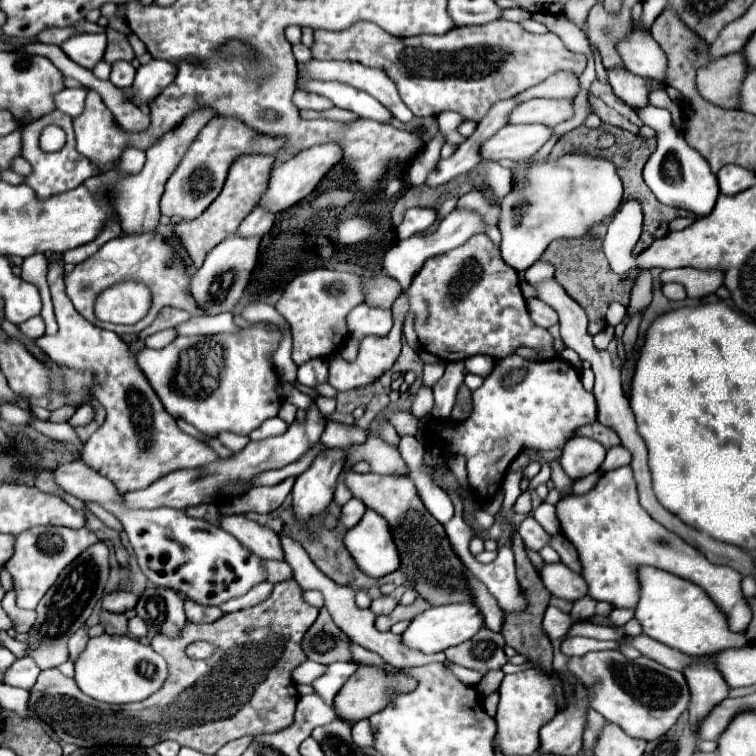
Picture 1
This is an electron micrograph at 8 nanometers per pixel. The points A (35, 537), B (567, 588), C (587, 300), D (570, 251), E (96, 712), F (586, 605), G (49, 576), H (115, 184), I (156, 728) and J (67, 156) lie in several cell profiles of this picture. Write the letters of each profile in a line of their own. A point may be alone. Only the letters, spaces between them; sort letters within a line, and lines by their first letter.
A G
B
C D
E I
F
H
J

